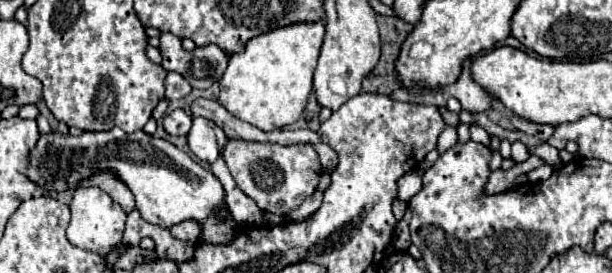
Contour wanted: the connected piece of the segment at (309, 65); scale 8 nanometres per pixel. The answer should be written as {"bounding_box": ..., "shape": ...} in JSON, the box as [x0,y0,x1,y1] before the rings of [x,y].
{"bounding_box":[219,22,325,132],"shape":[[[315,22],[315,24],[291,24],[251,38],[245,44],[243,52],[229,56],[229,66],[219,80],[219,104],[239,120],[249,122],[261,128],[263,132],[273,132],[277,128],[297,122],[307,106],[307,98],[313,88],[313,72],[317,66],[323,36],[325,36],[325,24]]]}

